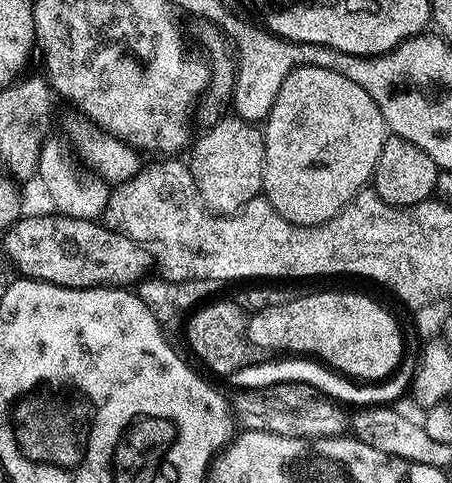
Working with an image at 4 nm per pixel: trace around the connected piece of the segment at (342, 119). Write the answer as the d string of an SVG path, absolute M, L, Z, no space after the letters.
M323 67L292 69L288 77L284 77L284 85L280 85L280 93L276 93L276 101L264 120L262 195L289 223L301 227L327 223L373 180L387 134L388 128L376 101L372 101L356 81Z

